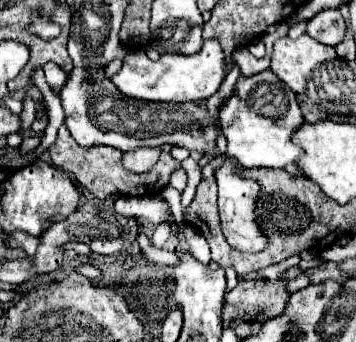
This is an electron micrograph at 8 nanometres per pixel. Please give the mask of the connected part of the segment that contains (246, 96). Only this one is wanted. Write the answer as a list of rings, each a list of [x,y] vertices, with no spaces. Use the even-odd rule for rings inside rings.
[[[264,70],[250,78],[242,78],[242,76],[238,78],[232,98],[220,108],[220,124],[228,140],[228,156],[234,156],[244,168],[280,168],[284,170],[286,164],[296,164],[296,160],[304,156],[304,150],[292,142],[292,134],[304,124],[304,116],[300,112],[294,92],[282,80],[278,80],[278,76],[272,74],[270,70]]]

